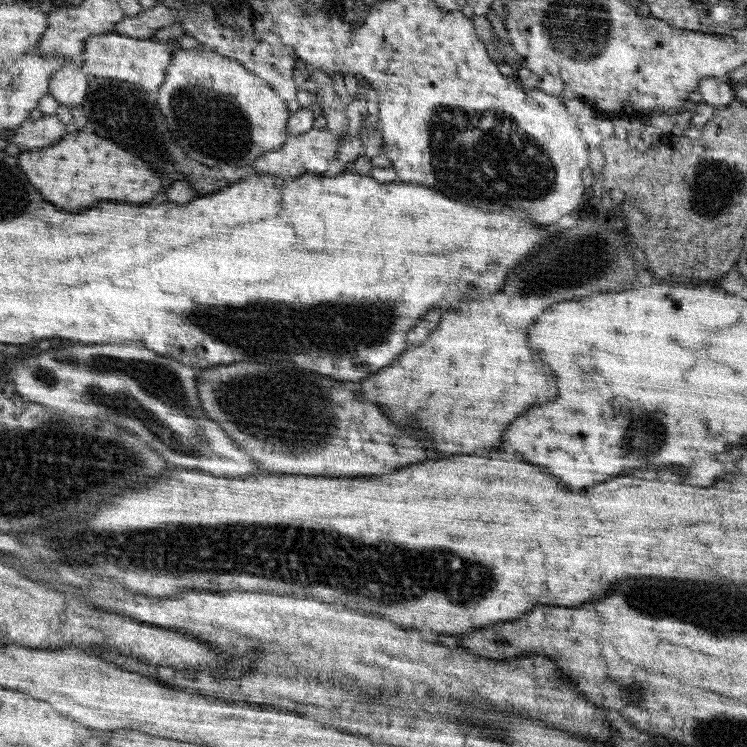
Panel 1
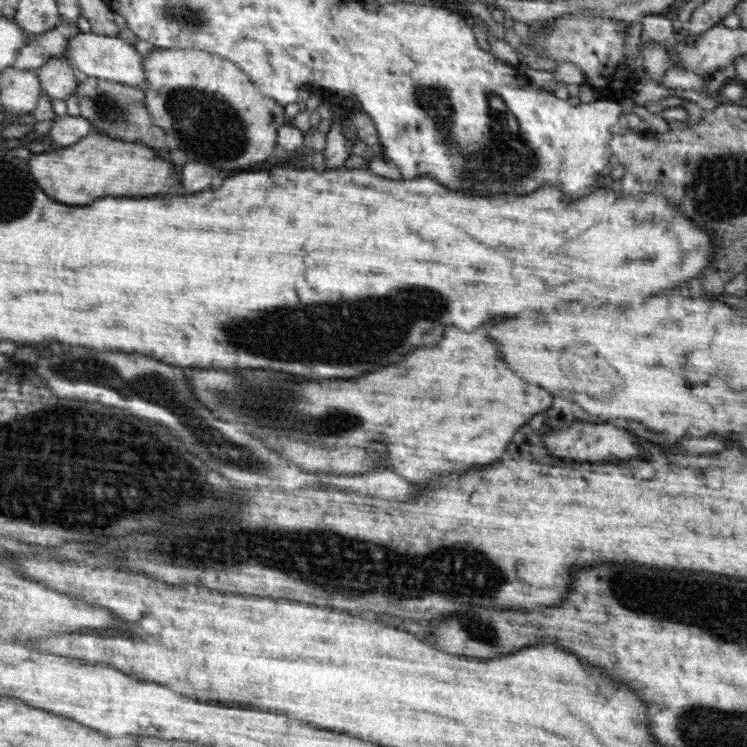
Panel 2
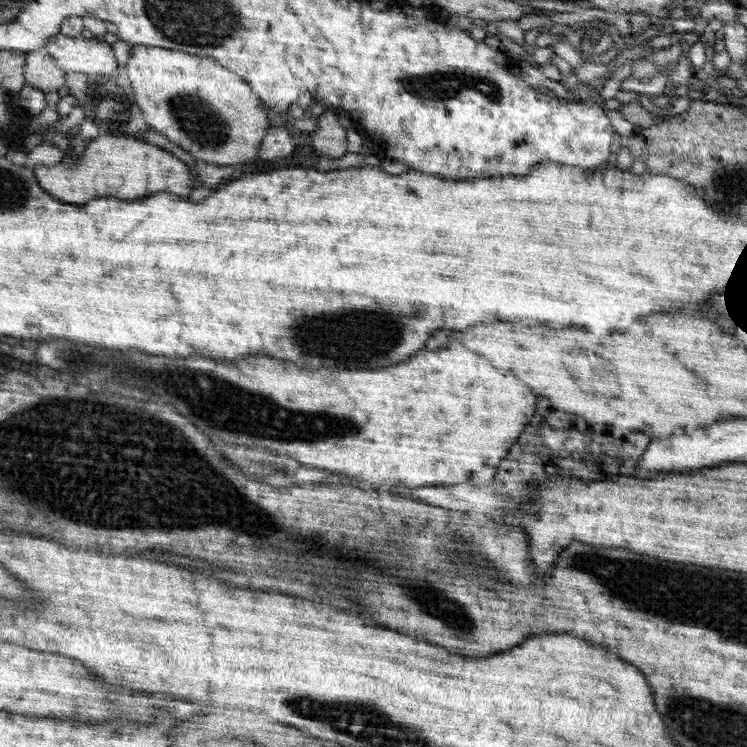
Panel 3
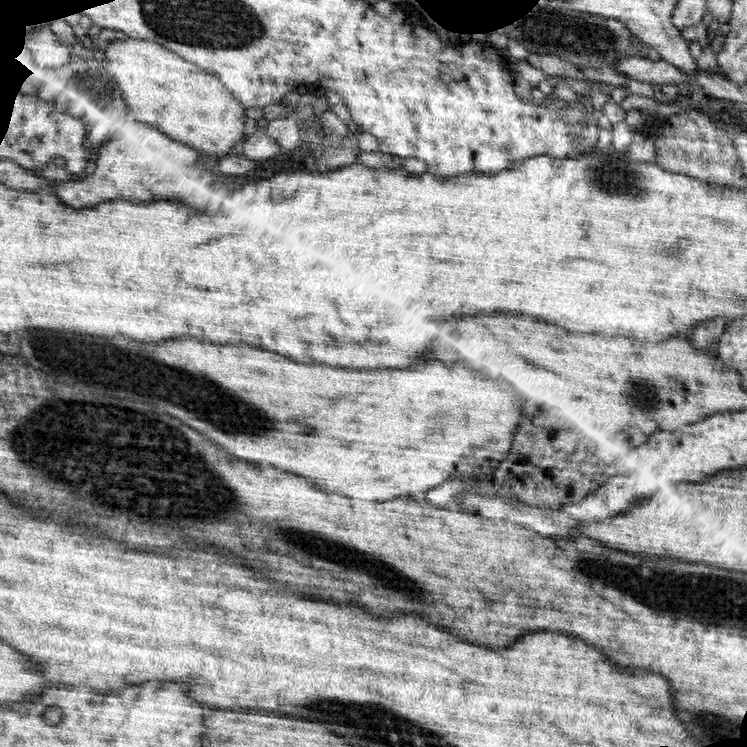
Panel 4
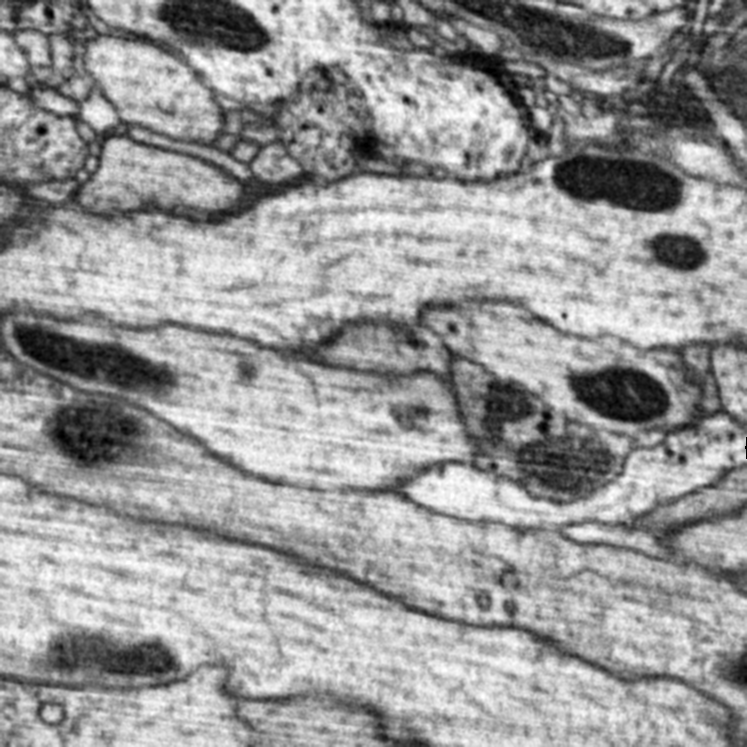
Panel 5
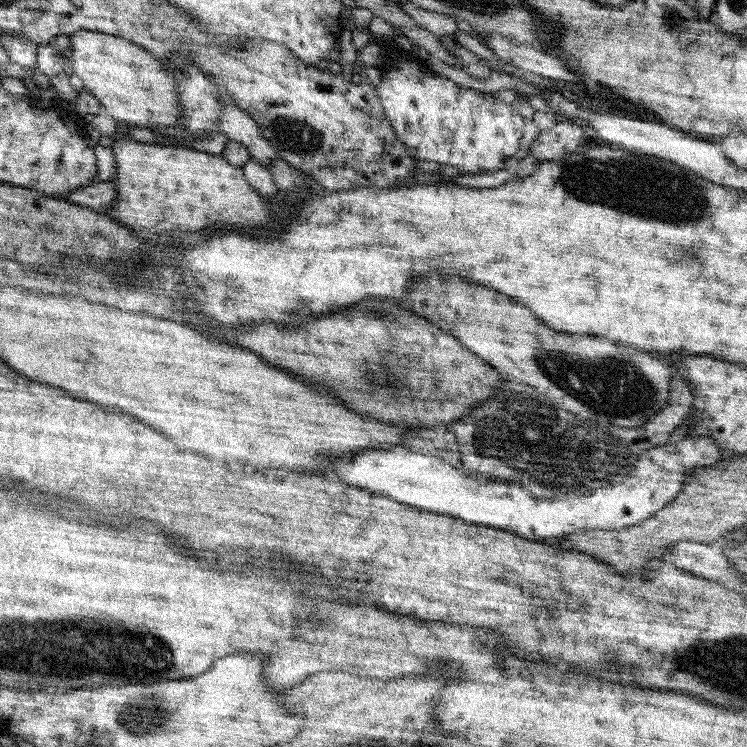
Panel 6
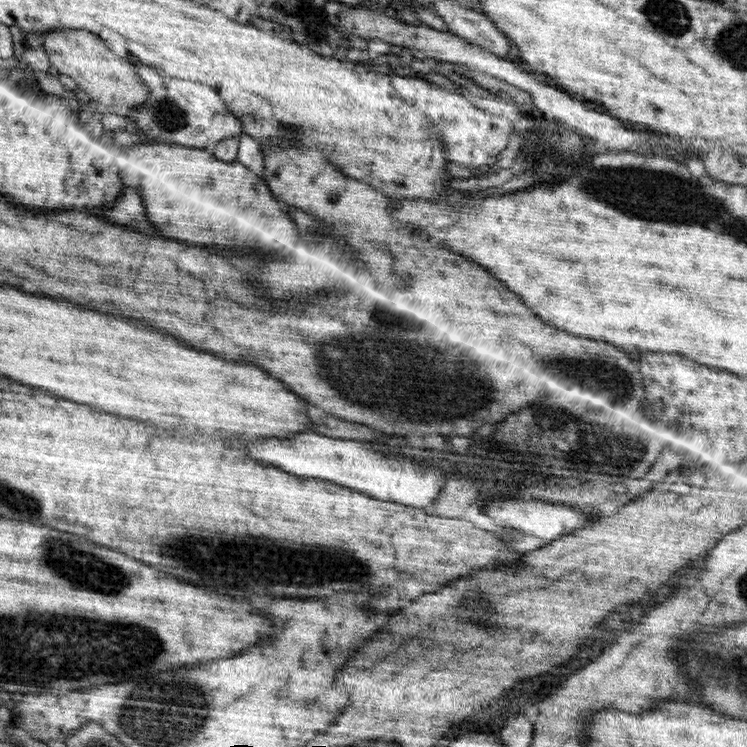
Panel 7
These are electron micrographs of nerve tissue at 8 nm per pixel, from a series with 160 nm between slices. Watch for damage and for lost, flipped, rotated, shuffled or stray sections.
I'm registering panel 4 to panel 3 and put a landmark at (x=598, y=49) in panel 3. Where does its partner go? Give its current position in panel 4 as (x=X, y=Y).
(x=593, y=46)

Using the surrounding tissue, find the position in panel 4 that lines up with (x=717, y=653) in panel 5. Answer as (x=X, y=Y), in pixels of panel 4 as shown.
(x=722, y=656)

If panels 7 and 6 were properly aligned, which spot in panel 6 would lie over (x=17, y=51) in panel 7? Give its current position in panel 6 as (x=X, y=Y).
(x=22, y=54)

